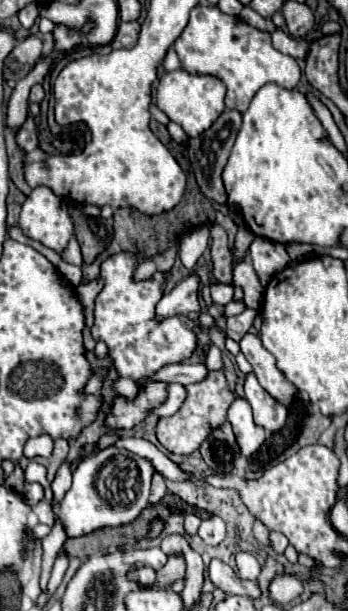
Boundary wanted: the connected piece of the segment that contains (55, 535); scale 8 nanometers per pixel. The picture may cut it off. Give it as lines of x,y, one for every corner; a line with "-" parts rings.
56,521
52,533
48,537
42,539
42,573
40,573
40,589
42,593
46,593
46,583
48,583
48,577
50,577
50,569
52,569
52,563
58,555
58,551
62,549
66,541
66,533
62,529
62,523

